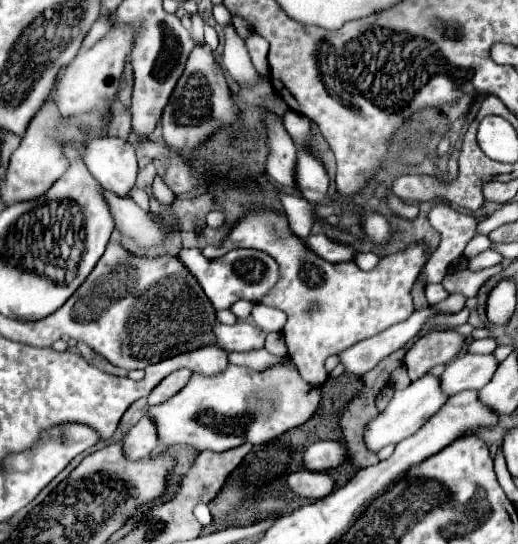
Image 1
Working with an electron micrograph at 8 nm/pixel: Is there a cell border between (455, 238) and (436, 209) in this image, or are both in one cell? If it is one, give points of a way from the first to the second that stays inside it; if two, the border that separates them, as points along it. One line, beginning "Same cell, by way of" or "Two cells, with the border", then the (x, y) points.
Same cell, by way of (441, 227)

